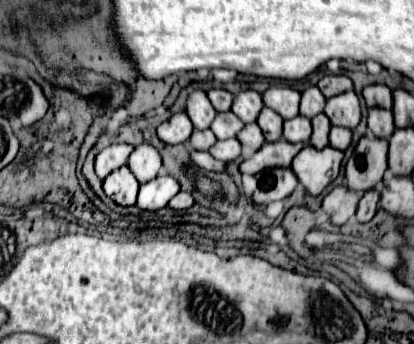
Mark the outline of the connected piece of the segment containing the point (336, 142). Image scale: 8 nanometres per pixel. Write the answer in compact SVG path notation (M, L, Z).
M331 127L329 133L329 145L335 149L345 151L351 143L351 129L341 129L341 127Z

